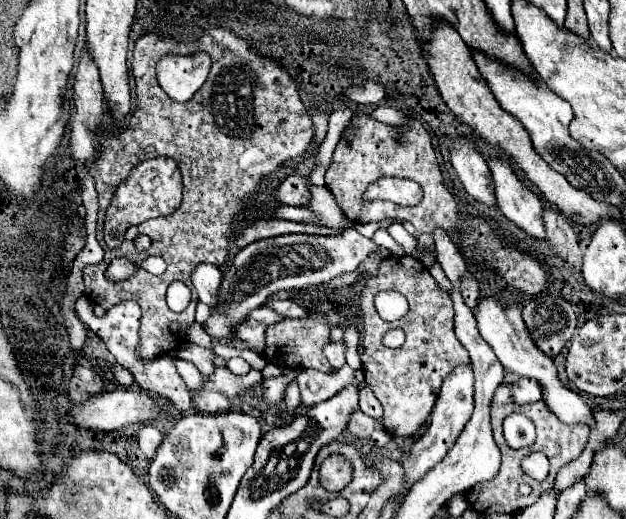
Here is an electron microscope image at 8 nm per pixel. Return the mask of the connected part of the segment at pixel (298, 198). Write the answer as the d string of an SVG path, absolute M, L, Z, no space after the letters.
M290 175L286 177L278 189L274 191L274 199L284 203L284 205L304 205L310 199L310 191L308 191L308 179L298 177L298 175Z

